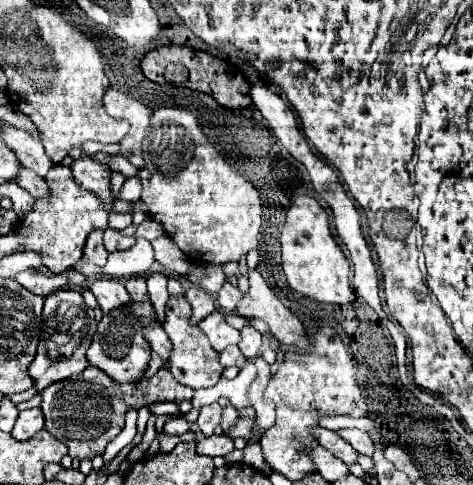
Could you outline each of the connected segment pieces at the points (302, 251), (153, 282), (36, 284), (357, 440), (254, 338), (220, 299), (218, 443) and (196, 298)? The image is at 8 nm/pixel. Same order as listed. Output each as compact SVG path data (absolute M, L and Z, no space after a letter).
M300 195L292 201L286 223L280 235L282 243L282 269L286 273L288 285L304 297L314 301L332 303L332 305L346 305L352 301L354 289L350 287L350 265L330 233L328 227L328 213L320 207L314 197Z
M152 273L148 277L148 299L158 315L158 323L164 321L164 309L168 303L168 291L166 291L166 277L160 273Z
M22 271L22 273L18 273L18 275L16 275L16 281L28 289L30 293L34 293L34 295L38 295L38 297L44 297L44 299L68 284L68 279L62 275L46 277L46 275L42 275L42 273L32 273L32 271Z
M338 429L336 433L344 441L348 441L358 453L362 453L362 455L372 455L374 453L374 443L372 443L372 439L368 437L366 431L360 431L360 429Z
M244 327L242 329L242 341L238 343L238 349L246 357L246 361L256 359L258 351L260 351L260 345L262 345L260 331L256 331L254 327Z
M224 283L224 287L218 291L216 303L218 303L218 307L220 307L222 311L230 313L230 311L236 309L236 305L238 305L240 299L242 299L242 293L238 291L238 287L234 287L234 285L230 285L230 283Z
M210 435L210 437L204 437L196 443L196 451L200 455L208 455L208 457L226 455L232 449L234 449L234 441L226 439L226 435Z
M190 287L186 291L186 299L192 305L192 317L190 317L192 325L198 325L206 315L216 311L214 299L206 291L202 291L200 287Z

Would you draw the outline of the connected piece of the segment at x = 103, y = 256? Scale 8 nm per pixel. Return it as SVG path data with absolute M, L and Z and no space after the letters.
M94 229L88 239L86 239L86 245L84 245L84 261L90 261L98 267L104 267L106 265L106 259L108 259L108 253L104 249L104 243L102 243L102 229Z

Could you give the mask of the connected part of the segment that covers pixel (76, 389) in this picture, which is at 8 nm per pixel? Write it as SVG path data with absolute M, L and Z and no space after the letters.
M88 367L86 371L72 375L70 379L64 379L62 383L52 383L42 391L42 413L46 421L46 431L50 431L58 441L62 441L70 451L68 455L72 459L94 459L96 455L102 455L106 445L122 431L124 427L124 415L132 409L148 407L156 401L190 401L194 391L190 387L182 387L178 383L168 367L160 367L156 375L144 377L144 381L136 383L116 383L110 379L104 371L98 371L96 367Z

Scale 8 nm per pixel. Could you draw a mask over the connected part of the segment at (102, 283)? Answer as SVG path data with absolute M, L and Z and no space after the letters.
M98 279L92 283L90 291L96 295L98 305L104 313L110 313L118 307L126 307L132 303L126 287L114 279Z

